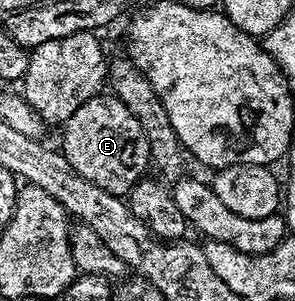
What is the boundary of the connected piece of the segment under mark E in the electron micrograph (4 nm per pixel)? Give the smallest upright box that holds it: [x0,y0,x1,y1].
[62,95,150,198]

